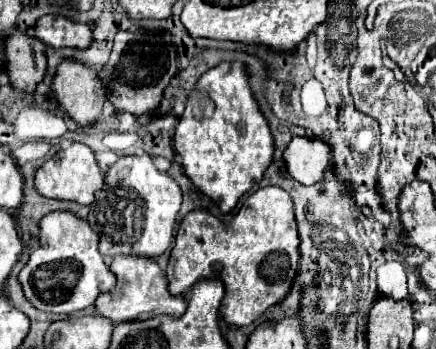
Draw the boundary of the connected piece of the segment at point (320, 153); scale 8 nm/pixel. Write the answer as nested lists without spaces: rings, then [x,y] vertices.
[[[294,137],[290,141],[290,145],[284,151],[284,161],[286,161],[286,169],[288,173],[300,181],[302,185],[314,185],[318,181],[324,179],[324,171],[330,167],[332,163],[332,147],[324,141],[318,139],[306,139],[306,137]]]

